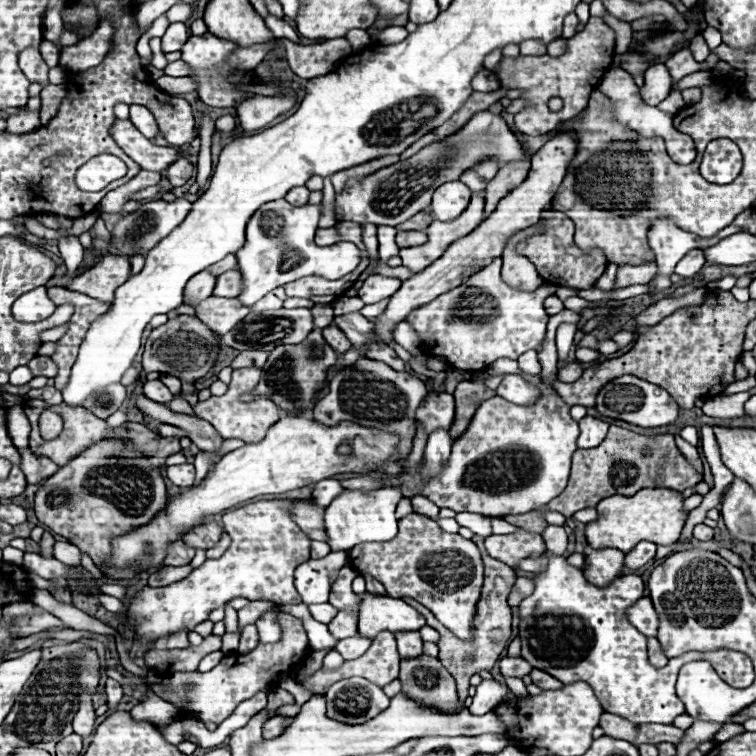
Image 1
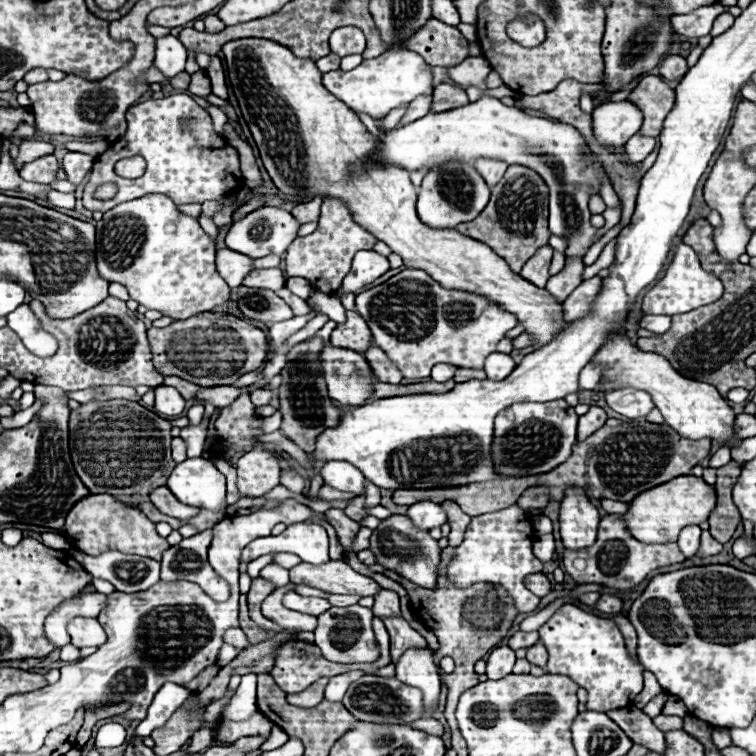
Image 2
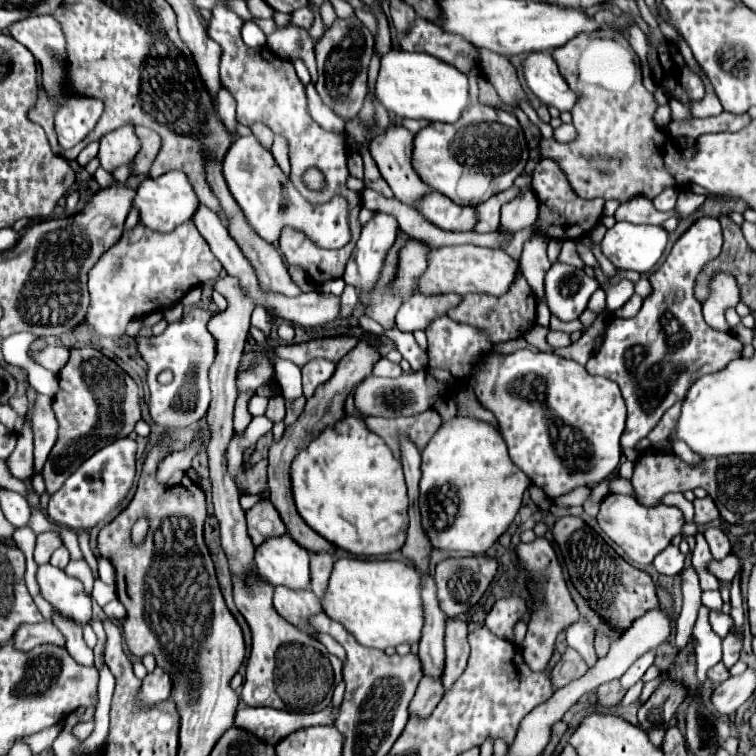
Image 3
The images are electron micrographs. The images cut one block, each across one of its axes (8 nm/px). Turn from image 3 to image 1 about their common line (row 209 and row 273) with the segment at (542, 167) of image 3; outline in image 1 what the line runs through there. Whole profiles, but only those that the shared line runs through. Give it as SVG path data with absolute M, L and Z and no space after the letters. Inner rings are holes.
M544 210L542 216L546 218L544 234L538 234L538 236L532 236L532 238L520 242L518 252L524 254L536 266L538 274L548 284L566 286L566 288L574 288L574 290L592 288L606 270L608 262L606 262L604 254L600 250L594 250L592 254L582 254L580 252L580 248L574 244L574 222L566 214Z

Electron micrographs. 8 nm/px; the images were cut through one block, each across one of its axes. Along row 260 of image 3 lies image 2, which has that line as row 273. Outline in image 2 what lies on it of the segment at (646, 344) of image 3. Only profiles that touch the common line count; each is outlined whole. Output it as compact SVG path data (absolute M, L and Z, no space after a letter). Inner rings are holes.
M676 244L672 262L668 264L668 268L664 272L664 278L658 280L644 294L644 314L656 314L656 316L660 316L660 314L664 314L664 316L684 314L684 312L690 312L694 308L716 302L722 296L722 292L724 292L722 282L718 282L718 278L712 276L710 272L702 270L696 252L690 250L690 246L686 246L686 244Z

